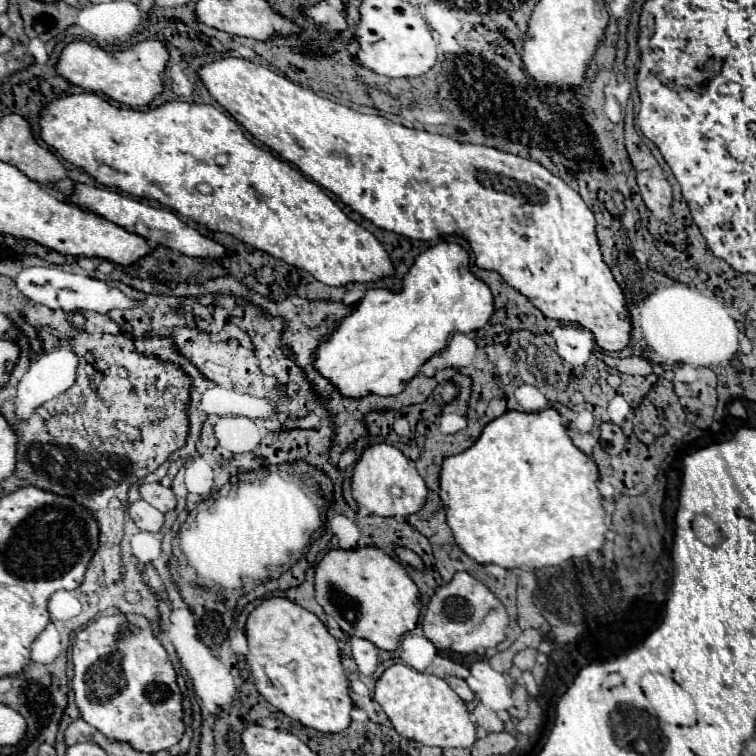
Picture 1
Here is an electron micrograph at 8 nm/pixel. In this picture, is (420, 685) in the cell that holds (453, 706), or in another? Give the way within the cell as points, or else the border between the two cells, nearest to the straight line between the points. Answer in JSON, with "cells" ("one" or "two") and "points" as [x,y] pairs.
{"cells":"one","points":[[433,701]]}

